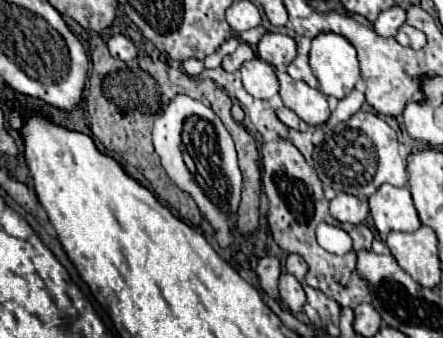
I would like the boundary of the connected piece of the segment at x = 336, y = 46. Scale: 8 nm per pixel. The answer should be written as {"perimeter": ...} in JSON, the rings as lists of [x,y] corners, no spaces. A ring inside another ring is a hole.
{"perimeter":[[[332,31],[318,33],[312,39],[310,67],[320,83],[320,91],[344,99],[360,79],[358,55],[352,43]]]}

